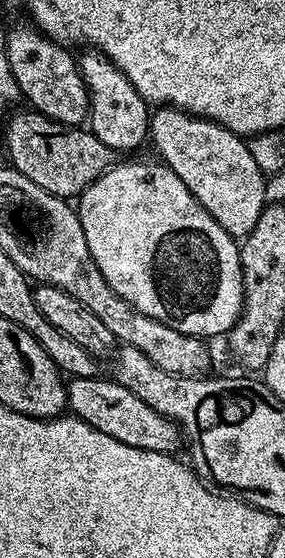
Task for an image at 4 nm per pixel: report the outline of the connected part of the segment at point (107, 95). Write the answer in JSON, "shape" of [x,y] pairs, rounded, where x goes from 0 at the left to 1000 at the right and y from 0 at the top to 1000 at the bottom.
{"shape":[[[333,88],[298,93],[295,100],[277,100],[274,115],[309,159],[309,204],[323,240],[337,242],[361,263],[393,274],[463,271],[474,263],[498,262],[526,242],[526,186],[365,97]]]}

